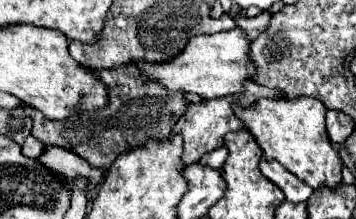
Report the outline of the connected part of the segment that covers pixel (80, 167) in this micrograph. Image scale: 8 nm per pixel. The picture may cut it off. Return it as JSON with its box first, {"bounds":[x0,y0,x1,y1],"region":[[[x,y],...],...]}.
{"bounds":[39,146,103,190],"region":[[[47,146],[45,154],[39,158],[39,162],[47,164],[51,170],[63,172],[63,176],[67,176],[67,184],[73,184],[73,180],[77,176],[87,176],[89,178],[89,190],[95,188],[103,178],[103,172],[99,172],[97,168],[91,168],[79,156],[75,156],[73,152],[63,150],[63,148]]]}

